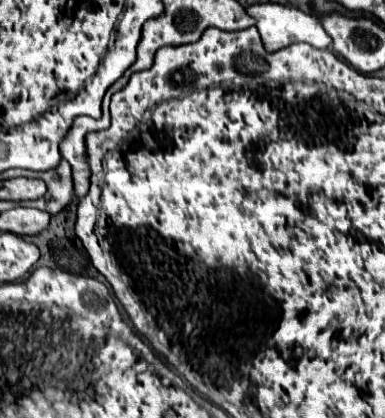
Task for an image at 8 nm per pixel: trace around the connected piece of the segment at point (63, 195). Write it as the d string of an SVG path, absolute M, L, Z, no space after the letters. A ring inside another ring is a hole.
M62 161L54 171L48 171L48 177L44 177L48 185L48 193L44 195L44 201L36 201L36 209L48 211L50 215L60 213L74 197L74 181L72 181L72 167L68 161Z

